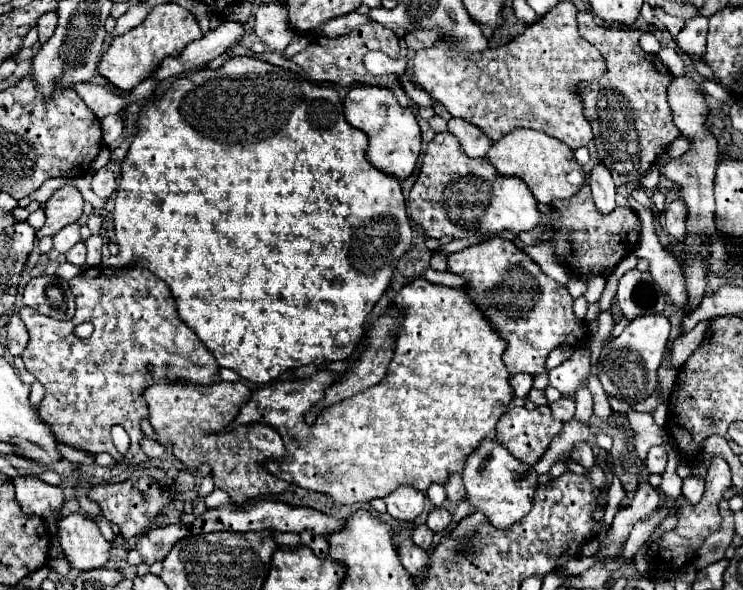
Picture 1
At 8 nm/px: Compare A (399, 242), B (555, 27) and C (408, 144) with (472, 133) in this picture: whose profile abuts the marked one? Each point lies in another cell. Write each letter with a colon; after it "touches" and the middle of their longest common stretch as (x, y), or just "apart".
A: apart
B: touches (475, 125)
C: apart

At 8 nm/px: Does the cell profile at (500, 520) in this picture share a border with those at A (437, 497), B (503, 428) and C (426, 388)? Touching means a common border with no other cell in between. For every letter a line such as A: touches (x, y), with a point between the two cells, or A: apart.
A: apart
B: touches (511, 453)
C: touches (475, 449)

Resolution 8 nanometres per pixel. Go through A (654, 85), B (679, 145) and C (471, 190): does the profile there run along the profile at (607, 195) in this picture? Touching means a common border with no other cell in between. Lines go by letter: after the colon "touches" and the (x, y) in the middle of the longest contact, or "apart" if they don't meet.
A: touches (610, 173)
B: apart
C: apart

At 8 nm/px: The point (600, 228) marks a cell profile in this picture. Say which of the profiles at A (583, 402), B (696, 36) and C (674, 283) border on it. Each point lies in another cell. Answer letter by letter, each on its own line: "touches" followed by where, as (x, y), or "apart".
A: apart
B: apart
C: touches (640, 228)

